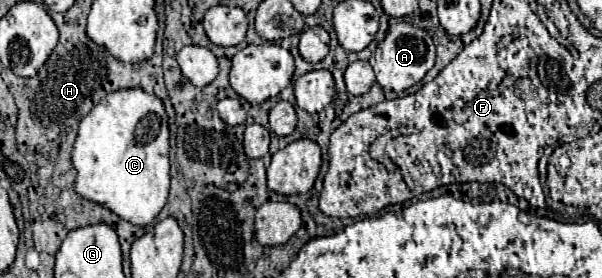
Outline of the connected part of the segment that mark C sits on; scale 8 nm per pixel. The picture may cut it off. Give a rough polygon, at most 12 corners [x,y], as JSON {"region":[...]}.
{"region":[[109,93],[79,123],[75,193],[135,227],[169,195],[163,101]]}

